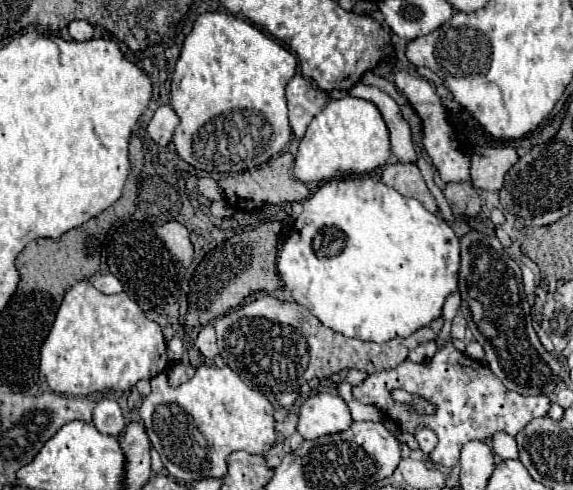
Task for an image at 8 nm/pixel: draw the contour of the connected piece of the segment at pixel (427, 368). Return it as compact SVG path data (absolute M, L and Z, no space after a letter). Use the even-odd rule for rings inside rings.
M452 337L444 347L436 351L436 355L424 363L404 361L400 367L368 375L362 383L352 387L352 395L356 401L378 407L384 415L394 419L404 431L414 435L418 427L428 427L438 435L438 445L432 451L432 461L444 467L454 467L460 461L460 449L464 443L478 439L486 441L496 431L504 431L516 437L532 419L548 415L550 399L546 395L524 397L504 387L504 383L482 363L470 359L468 355L460 353L452 345ZM392 389L406 389L410 393L418 393L424 399L436 405L434 415L418 415L406 405L400 405L390 399Z

